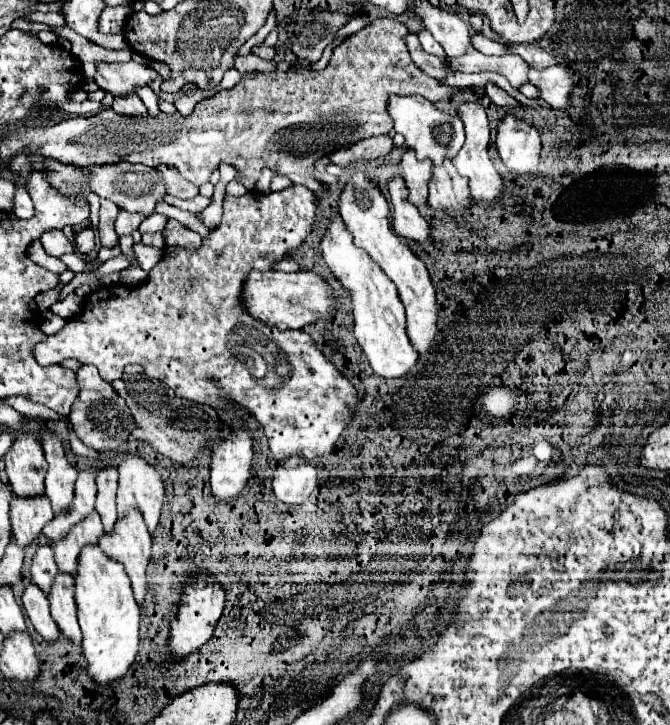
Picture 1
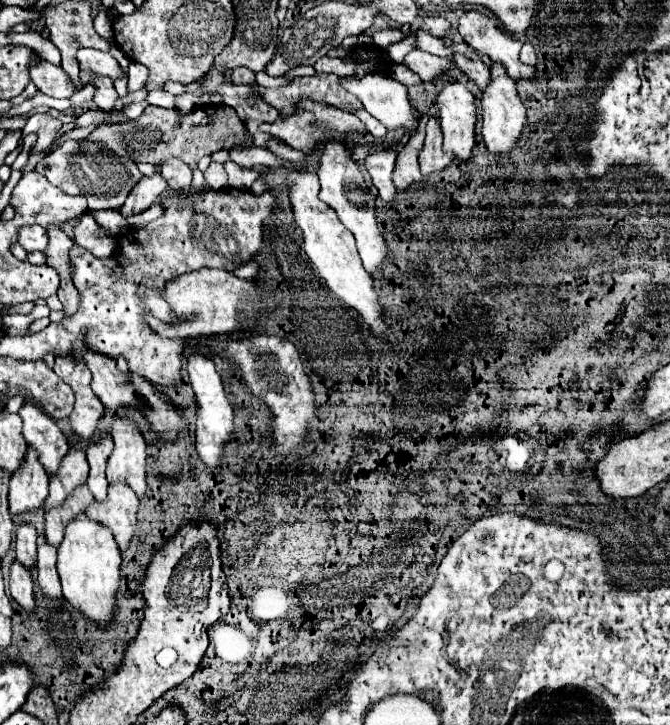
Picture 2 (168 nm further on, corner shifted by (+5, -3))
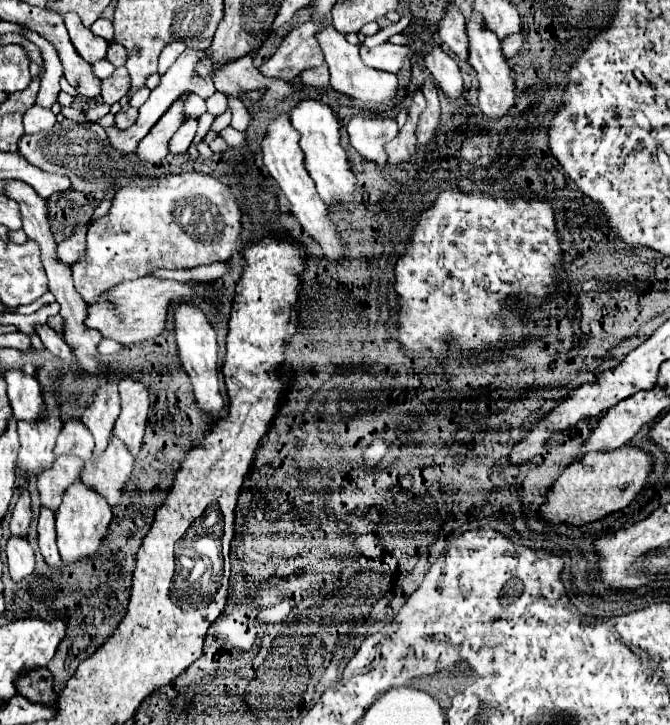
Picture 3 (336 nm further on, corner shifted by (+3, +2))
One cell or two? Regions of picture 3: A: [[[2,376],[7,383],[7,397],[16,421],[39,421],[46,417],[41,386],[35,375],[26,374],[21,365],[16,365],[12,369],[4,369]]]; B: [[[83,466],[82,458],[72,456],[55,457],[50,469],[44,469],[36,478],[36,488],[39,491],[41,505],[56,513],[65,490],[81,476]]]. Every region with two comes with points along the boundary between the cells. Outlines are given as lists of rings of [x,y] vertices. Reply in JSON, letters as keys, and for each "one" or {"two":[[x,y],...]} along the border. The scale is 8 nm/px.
{"A":"one","B":"one"}

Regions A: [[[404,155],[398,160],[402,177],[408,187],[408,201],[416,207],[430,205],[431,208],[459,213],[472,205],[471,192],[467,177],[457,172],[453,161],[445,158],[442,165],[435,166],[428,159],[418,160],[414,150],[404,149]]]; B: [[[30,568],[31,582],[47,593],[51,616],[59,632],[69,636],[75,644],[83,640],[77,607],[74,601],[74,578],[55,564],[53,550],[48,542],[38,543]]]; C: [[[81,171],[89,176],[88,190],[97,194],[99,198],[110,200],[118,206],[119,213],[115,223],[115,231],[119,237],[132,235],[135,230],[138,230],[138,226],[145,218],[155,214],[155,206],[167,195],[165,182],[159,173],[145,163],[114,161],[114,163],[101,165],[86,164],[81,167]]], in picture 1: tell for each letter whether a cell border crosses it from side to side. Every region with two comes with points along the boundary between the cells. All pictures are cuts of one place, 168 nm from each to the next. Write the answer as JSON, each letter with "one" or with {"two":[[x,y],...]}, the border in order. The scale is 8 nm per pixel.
{"A":{"two":[[433,165],[427,181],[427,204]]},"B":{"two":[[58,568],[51,581],[49,590],[46,592]]},"C":{"two":[[119,209],[142,212],[147,216]]}}

